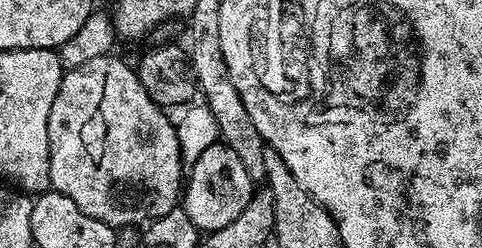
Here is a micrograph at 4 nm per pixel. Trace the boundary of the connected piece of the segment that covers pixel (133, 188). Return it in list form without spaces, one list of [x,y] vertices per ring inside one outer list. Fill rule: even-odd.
[[[109,54],[102,58],[93,58],[90,62],[82,62],[82,66],[69,68],[64,73],[62,82],[58,86],[58,94],[54,98],[54,106],[50,106],[50,118],[48,119],[49,132],[49,178],[51,187],[57,192],[66,194],[66,198],[76,203],[78,210],[90,214],[90,218],[98,218],[102,222],[111,224],[117,230],[123,230],[127,224],[140,224],[157,220],[160,216],[165,216],[177,207],[178,197],[182,192],[182,165],[180,163],[180,143],[176,133],[176,125],[170,119],[169,113],[154,103],[150,94],[142,86],[138,78],[135,67],[131,63],[119,60],[116,54]]]

